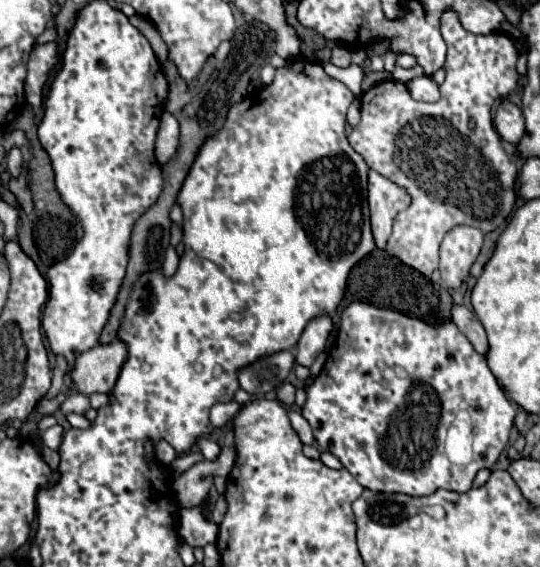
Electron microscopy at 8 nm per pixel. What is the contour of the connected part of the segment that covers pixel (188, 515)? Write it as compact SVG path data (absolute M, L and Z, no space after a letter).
M199 505L193 509L181 509L179 511L177 529L187 545L205 547L207 543L215 543L219 527L213 521L207 521L207 517Z

